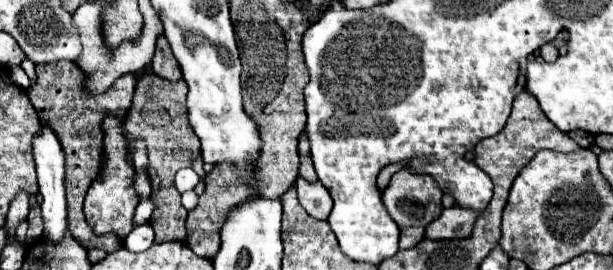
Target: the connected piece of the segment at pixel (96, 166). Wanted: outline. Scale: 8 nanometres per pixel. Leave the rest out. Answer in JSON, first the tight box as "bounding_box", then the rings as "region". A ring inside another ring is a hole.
{"bounding_box":[28,63,136,253],"region":[[[58,63],[58,65],[38,65],[36,67],[36,81],[28,87],[28,97],[34,109],[38,111],[40,123],[50,127],[66,155],[66,201],[68,201],[68,229],[74,235],[74,239],[84,247],[84,249],[102,249],[106,253],[114,253],[122,247],[122,241],[116,237],[116,233],[110,235],[96,235],[92,227],[84,219],[82,203],[86,197],[88,187],[92,181],[100,175],[102,165],[104,165],[104,131],[102,131],[102,121],[104,117],[112,115],[122,119],[134,97],[134,87],[136,87],[136,75],[122,75],[120,79],[114,81],[104,93],[92,95],[86,87],[86,73],[76,65],[76,63]]]}

